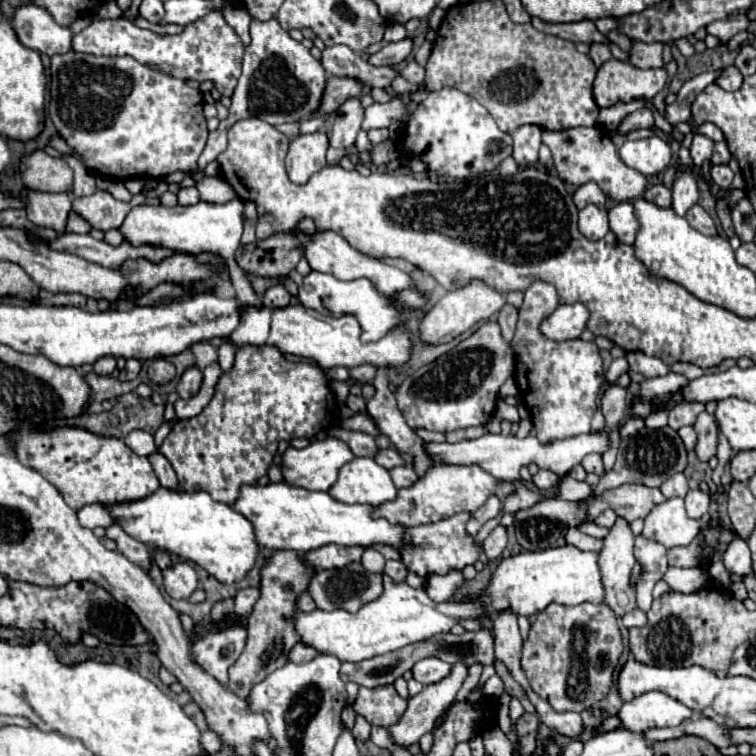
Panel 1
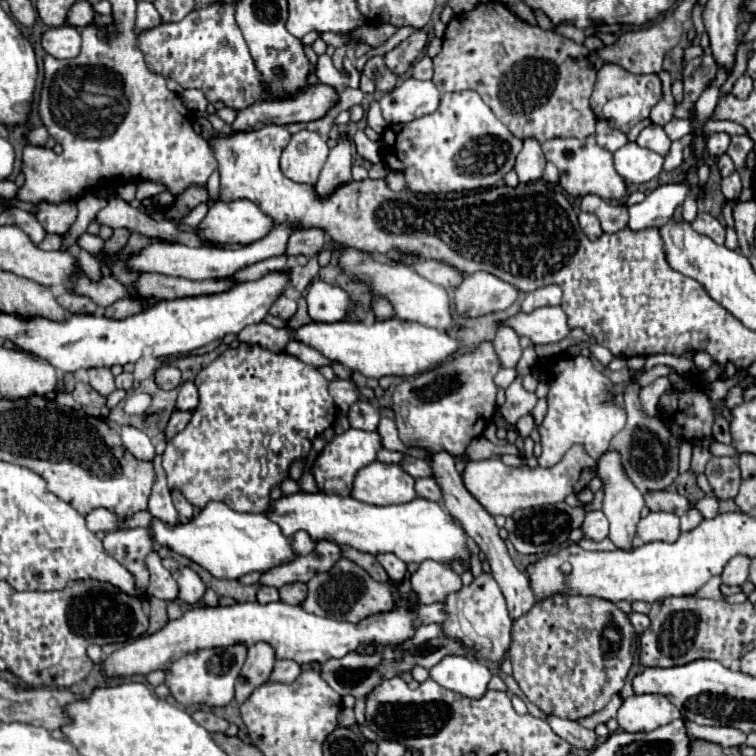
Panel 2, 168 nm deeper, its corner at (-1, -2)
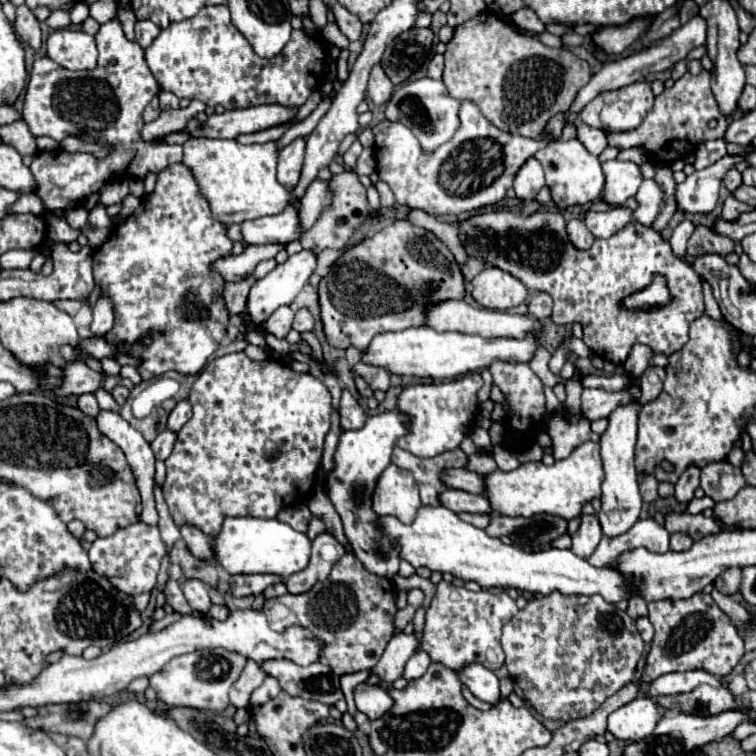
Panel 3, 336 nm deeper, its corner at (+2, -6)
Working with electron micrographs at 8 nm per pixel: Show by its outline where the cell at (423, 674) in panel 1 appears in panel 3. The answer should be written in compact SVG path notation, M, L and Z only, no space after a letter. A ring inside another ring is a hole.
M466 664L462 670L458 670L460 682L478 698L490 704L496 704L500 700L498 690L498 678L492 670L484 668L482 664Z

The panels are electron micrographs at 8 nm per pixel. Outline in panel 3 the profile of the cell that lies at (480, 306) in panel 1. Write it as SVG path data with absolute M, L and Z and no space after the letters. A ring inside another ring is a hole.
M486 268L478 276L474 276L472 298L488 310L508 310L522 304L528 296L528 290L520 280L508 276L508 272L500 272L498 268Z

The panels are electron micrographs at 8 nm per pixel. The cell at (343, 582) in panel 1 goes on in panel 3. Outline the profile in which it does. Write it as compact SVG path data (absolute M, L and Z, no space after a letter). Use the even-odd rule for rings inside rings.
M344 554L326 580L316 582L304 594L286 594L266 600L262 612L266 614L270 628L278 632L288 624L304 624L306 628L312 628L312 632L328 644L320 662L336 668L340 674L350 674L376 666L394 634L398 608L394 602L394 584L388 578L368 572L354 554Z

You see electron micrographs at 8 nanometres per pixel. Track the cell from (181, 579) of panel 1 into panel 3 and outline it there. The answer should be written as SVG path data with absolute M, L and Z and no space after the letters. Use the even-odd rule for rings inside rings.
M184 580L182 590L184 590L184 596L186 596L188 604L192 606L192 610L206 612L212 606L210 596L208 596L208 586L204 582L200 582L200 580Z

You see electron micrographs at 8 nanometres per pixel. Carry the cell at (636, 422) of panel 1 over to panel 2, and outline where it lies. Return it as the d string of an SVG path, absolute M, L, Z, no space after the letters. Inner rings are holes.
M657 378L653 380L649 386L641 388L639 392L639 398L641 398L641 406L643 406L643 412L647 416L653 416L653 418L659 418L659 398L671 390L671 382L669 378Z

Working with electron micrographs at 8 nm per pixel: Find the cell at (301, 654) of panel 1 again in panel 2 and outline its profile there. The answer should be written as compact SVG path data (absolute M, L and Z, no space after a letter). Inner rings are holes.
M277 660L275 668L269 676L267 682L281 682L281 684L291 684L297 676L301 674L301 668L293 660Z

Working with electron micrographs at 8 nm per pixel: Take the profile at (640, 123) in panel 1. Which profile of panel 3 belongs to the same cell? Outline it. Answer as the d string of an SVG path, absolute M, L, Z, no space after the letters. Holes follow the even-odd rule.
M580 124L578 126L578 140L584 144L584 148L598 156L606 146L608 146L608 136L604 130L596 130L596 128L590 128L586 124Z

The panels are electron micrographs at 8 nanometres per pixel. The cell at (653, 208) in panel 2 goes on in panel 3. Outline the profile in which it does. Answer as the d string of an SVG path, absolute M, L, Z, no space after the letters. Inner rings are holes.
M726 154L716 164L688 174L686 180L676 184L676 190L674 190L674 202L678 210L680 212L700 212L700 214L712 212L718 204L718 190L720 190L724 172L740 160L742 156Z

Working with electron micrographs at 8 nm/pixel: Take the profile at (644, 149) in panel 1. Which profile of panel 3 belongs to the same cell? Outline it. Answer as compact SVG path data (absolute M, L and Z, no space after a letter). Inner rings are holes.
M608 160L602 164L604 168L604 194L602 200L610 204L624 204L630 196L634 196L644 182L642 170L634 162Z

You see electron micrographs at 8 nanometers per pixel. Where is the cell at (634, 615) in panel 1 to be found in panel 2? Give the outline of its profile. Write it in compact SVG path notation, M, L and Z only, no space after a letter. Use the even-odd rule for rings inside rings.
M629 614L629 618L631 618L631 624L635 626L637 634L643 634L651 626L651 622L649 622L649 618L645 614Z

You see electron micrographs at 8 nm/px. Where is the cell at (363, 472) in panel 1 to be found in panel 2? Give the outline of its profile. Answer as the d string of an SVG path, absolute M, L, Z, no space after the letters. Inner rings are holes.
M373 462L357 474L351 496L373 506L405 504L417 498L415 478L399 464Z

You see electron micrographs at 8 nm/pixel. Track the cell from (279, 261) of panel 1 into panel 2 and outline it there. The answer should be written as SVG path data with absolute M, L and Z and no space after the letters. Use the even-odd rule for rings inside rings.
M307 228L307 230L297 230L291 234L289 244L287 244L287 256L315 256L327 242L327 234L321 228Z

